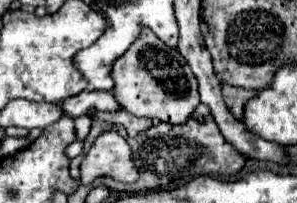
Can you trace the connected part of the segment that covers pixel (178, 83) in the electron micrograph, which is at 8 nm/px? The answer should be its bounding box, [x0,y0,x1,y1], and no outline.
[111,28,199,124]

